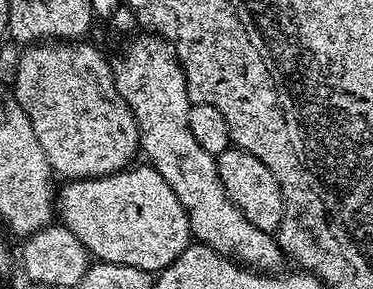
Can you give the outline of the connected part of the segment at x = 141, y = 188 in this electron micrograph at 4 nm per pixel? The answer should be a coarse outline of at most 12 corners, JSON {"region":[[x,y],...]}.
{"region":[[151,165],[58,191],[99,262],[165,271],[193,242]]}

